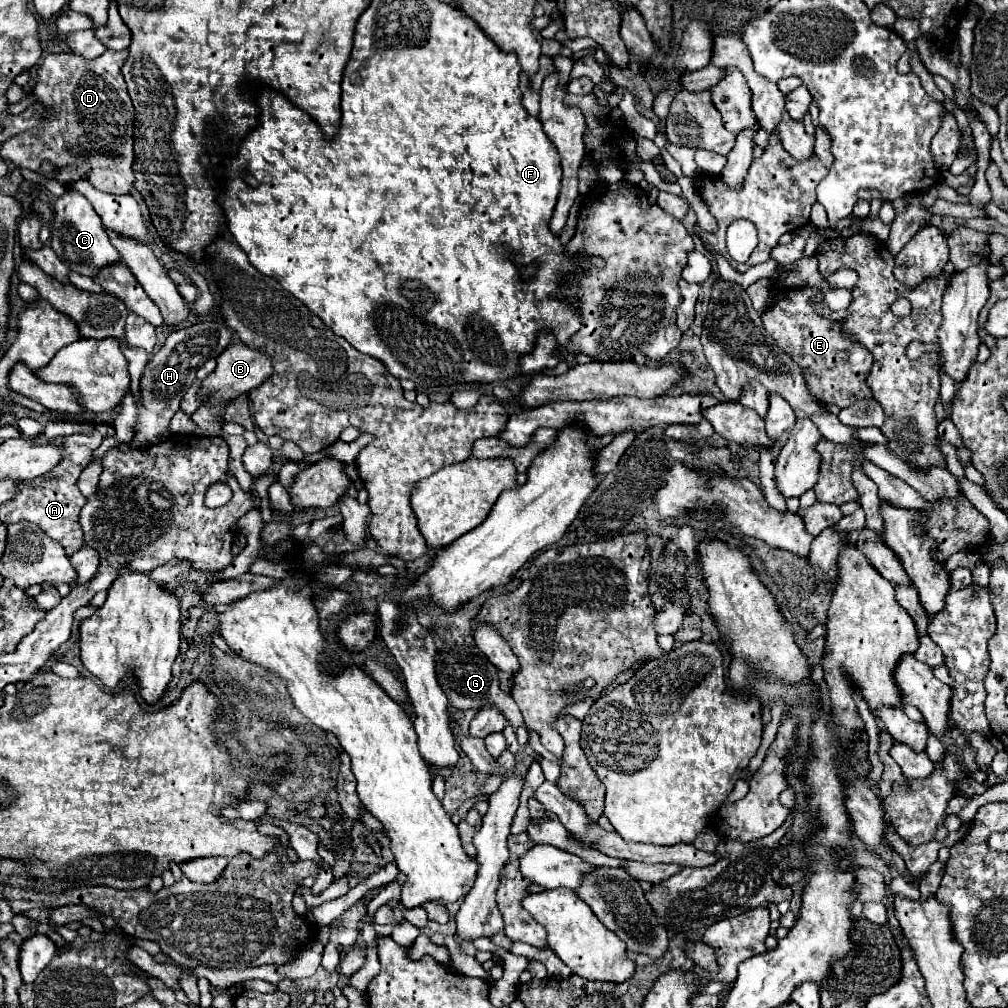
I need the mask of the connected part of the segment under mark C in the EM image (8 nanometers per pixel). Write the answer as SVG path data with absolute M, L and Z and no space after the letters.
M67 189L61 197L57 197L53 205L53 221L51 221L51 247L67 263L71 271L77 271L81 275L93 277L97 271L105 265L111 265L119 261L119 253L115 247L109 243L109 237L103 229L103 223L91 203L79 195L75 189Z

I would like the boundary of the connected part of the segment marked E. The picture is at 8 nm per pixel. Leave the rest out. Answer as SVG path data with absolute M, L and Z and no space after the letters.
M777 287L773 289L773 293L777 293L777 299L761 315L763 327L775 339L775 343L779 343L779 347L783 347L783 351L787 351L787 355L791 355L795 363L799 363L811 395L821 403L835 404L840 408L848 407L855 401L873 399L866 383L867 371L871 369L871 353L859 347L855 339L843 339L843 335L839 335L839 321L817 313L813 299L823 301L823 293L815 287Z

